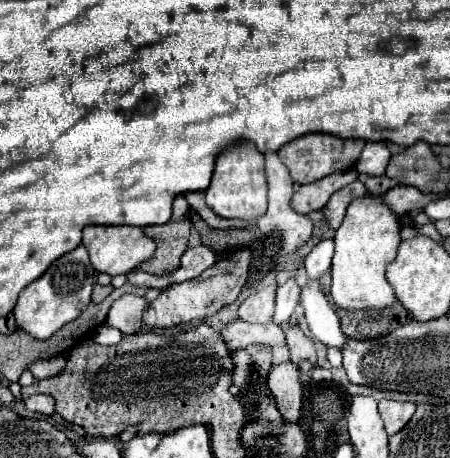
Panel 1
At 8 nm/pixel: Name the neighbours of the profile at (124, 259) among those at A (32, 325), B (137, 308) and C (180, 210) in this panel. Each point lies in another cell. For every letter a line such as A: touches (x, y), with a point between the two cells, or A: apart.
A: touches (89, 258)
B: apart
C: touches (153, 241)

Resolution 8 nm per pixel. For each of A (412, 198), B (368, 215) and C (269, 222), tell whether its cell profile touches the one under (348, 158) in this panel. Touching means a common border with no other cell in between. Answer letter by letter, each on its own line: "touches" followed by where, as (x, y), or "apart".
A: apart
B: apart
C: touches (285, 167)

